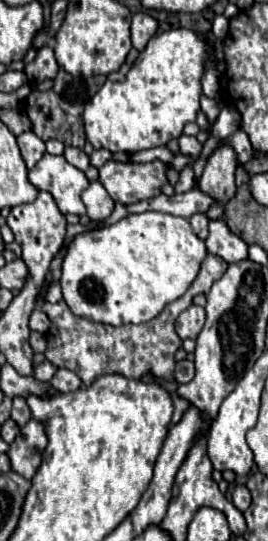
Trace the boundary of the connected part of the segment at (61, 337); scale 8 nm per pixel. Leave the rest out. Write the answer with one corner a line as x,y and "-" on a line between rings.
207,254
201,264
201,270
199,270
195,282
189,286
189,290
181,298
167,304
159,316
155,316
153,320
149,320
145,324
123,324
119,328
95,324
91,320
75,316
63,300
57,304
45,302
43,312
53,322
51,330
47,332
45,358
49,362
53,362
57,368
73,370
83,380
85,386
89,386
95,380
95,376
101,376
101,374
123,374
127,378
143,378
143,376
151,374
161,380
173,380
173,368
175,368
173,354
183,344
175,332
175,318
191,306
193,296
207,294
211,284
223,276
227,266
229,264
223,258
217,258
215,254

